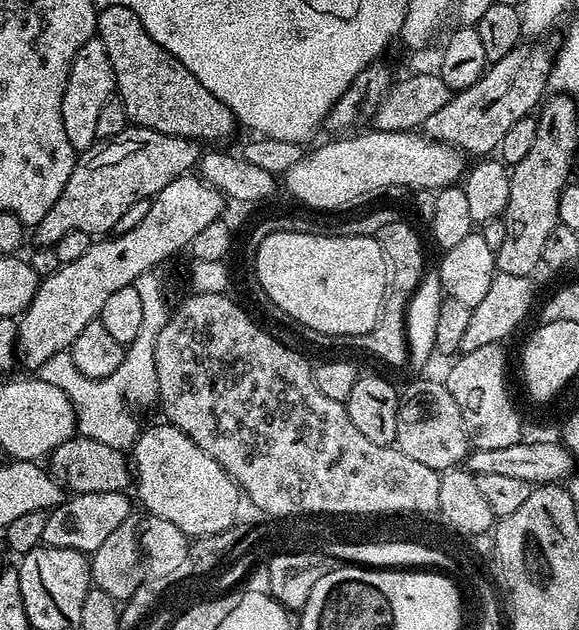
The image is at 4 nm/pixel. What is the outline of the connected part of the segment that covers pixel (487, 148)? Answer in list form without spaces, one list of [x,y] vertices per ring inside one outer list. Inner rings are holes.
[[[522,43],[503,59],[492,62],[471,87],[454,92],[439,111],[425,120],[423,132],[435,141],[445,141],[466,155],[489,155],[500,146],[503,135],[519,119],[530,116],[540,106],[549,84],[551,53],[543,46],[532,49]]]

